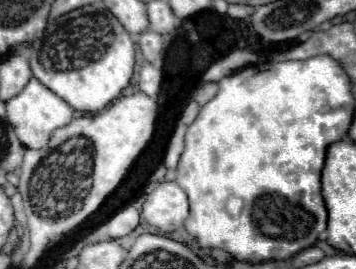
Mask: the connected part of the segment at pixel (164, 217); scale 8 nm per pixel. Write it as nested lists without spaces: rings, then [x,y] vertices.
[[[161,182],[145,200],[141,216],[161,232],[173,232],[183,226],[189,214],[187,194],[177,182]]]

